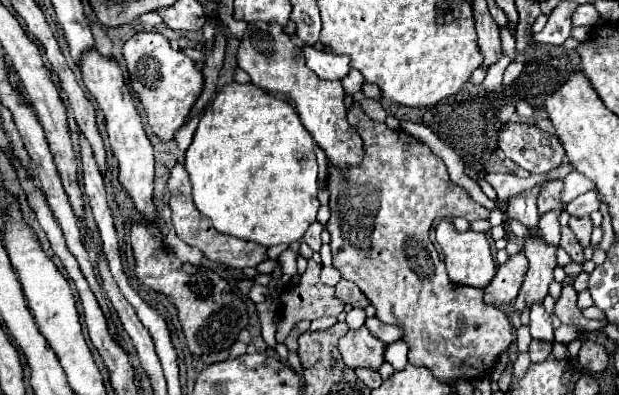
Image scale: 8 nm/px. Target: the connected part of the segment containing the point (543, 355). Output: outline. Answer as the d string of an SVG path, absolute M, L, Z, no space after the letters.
M539 340L531 342L531 346L529 346L531 362L545 362L549 354L551 354L551 344L549 342L539 342Z

